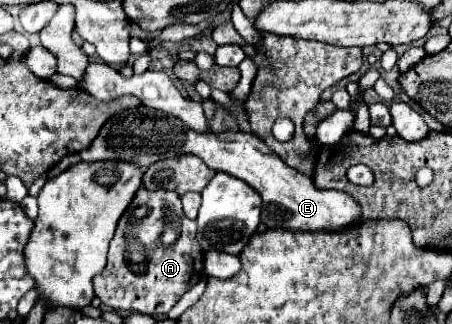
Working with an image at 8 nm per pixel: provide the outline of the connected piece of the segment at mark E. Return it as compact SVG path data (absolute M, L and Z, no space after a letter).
M133 108L123 110L111 116L97 138L89 148L81 150L81 160L109 160L109 158L125 158L127 162L137 162L141 168L149 168L153 162L161 158L173 158L183 154L199 156L209 168L225 170L235 178L241 178L253 186L263 198L261 222L267 228L283 228L283 230L345 230L347 226L359 224L363 220L361 206L353 202L351 194L343 190L319 190L313 186L313 180L303 172L287 166L267 144L255 136L245 132L221 132L221 134L193 134L181 120L161 114L149 108Z

